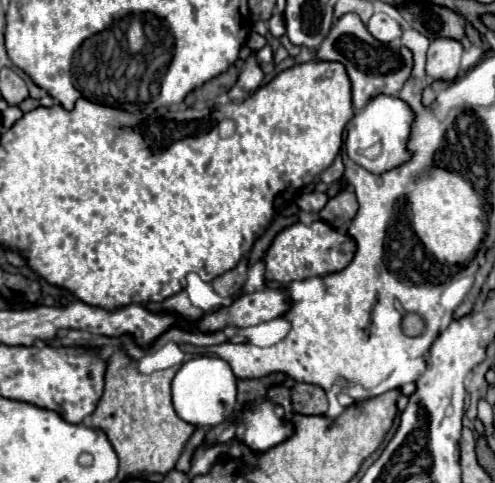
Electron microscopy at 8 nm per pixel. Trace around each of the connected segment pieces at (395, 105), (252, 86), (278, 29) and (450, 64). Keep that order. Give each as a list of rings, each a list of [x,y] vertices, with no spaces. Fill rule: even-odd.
[[[378,95],[372,99],[366,107],[362,107],[352,121],[348,123],[348,135],[346,135],[346,153],[348,157],[358,163],[360,167],[372,171],[372,173],[384,173],[396,165],[402,165],[408,159],[406,151],[406,141],[410,133],[410,123],[412,123],[412,111],[410,107],[398,99],[398,97],[388,97],[388,95]],[[380,143],[382,151],[376,159],[368,159],[362,155],[362,149],[368,149],[372,145]]]
[[[252,51],[250,57],[246,59],[246,63],[244,63],[242,73],[238,75],[236,85],[228,91],[228,97],[232,101],[238,101],[240,97],[248,97],[252,91],[256,91],[260,87],[262,79],[264,79],[264,73],[262,73],[260,63],[256,59],[256,51]]]
[[[274,13],[274,15],[272,15],[272,19],[270,19],[270,33],[272,33],[274,37],[282,37],[282,35],[286,33],[282,13]]]
[[[434,39],[428,49],[426,75],[432,81],[454,81],[460,73],[462,43],[454,39]]]

